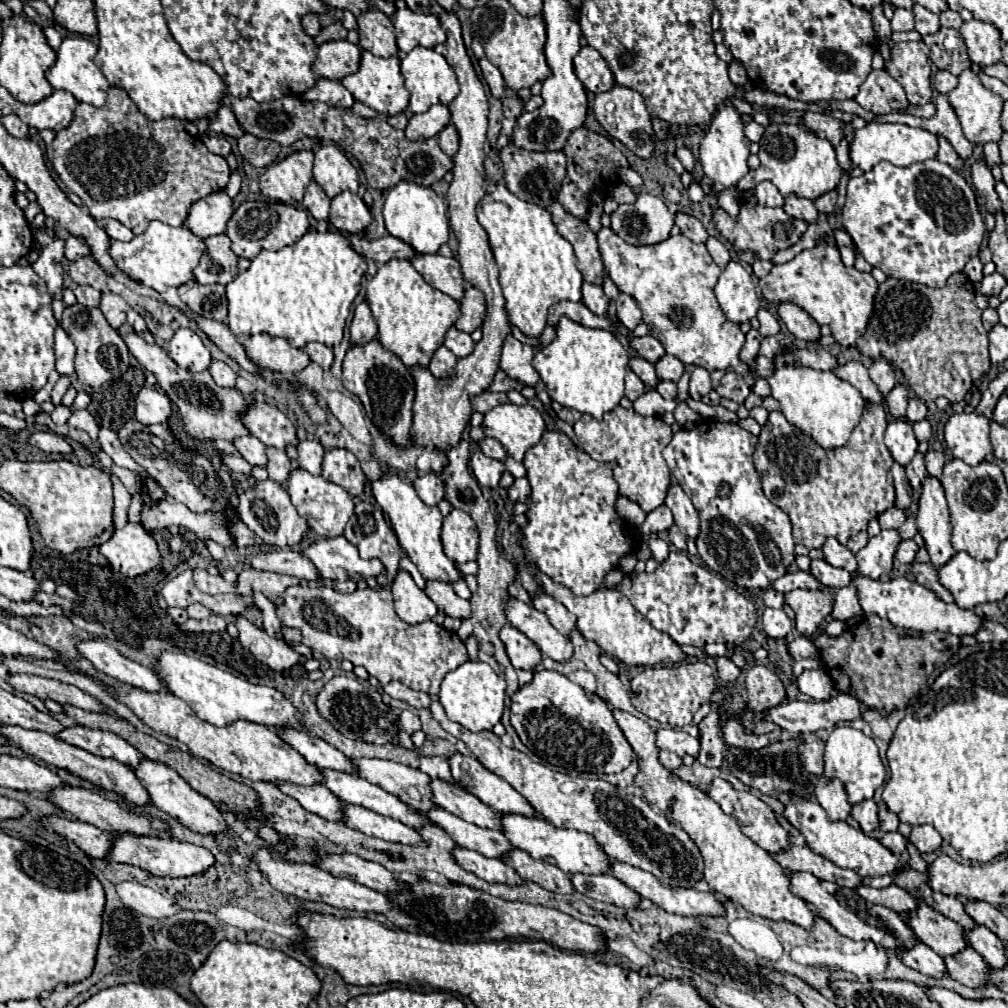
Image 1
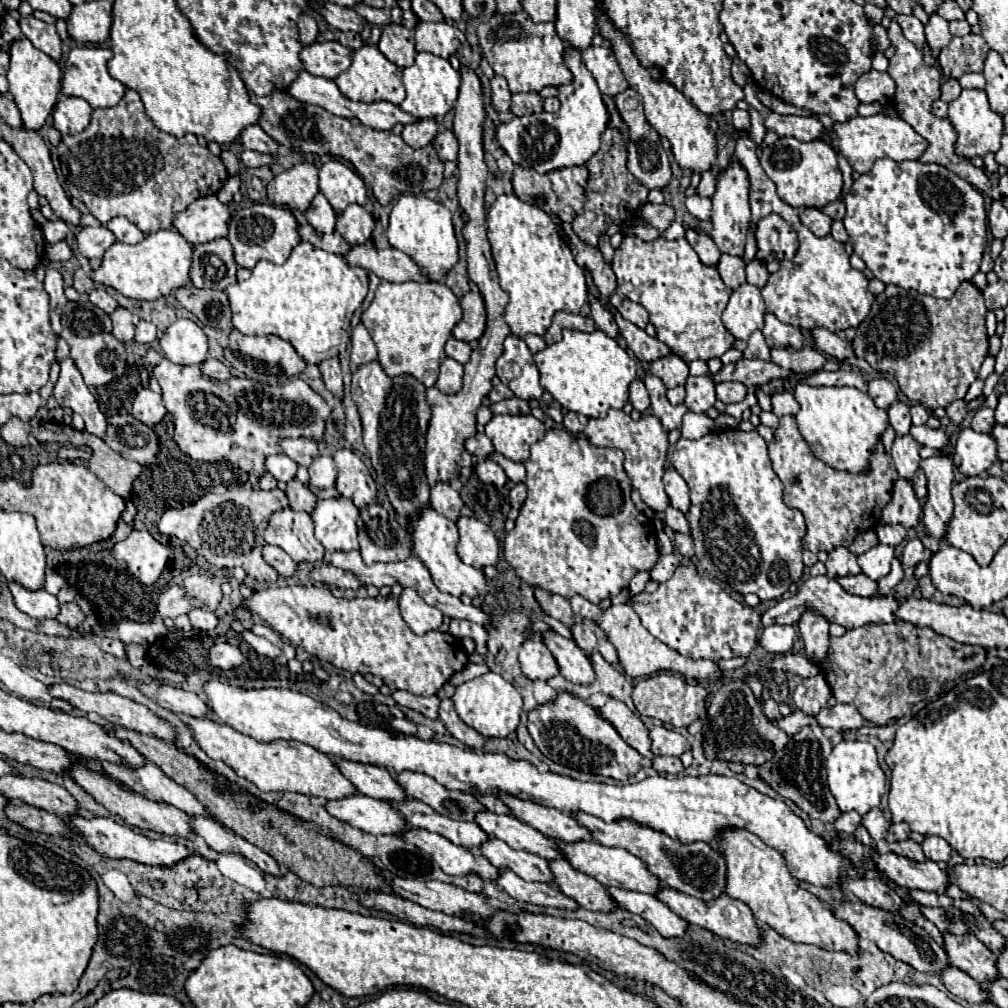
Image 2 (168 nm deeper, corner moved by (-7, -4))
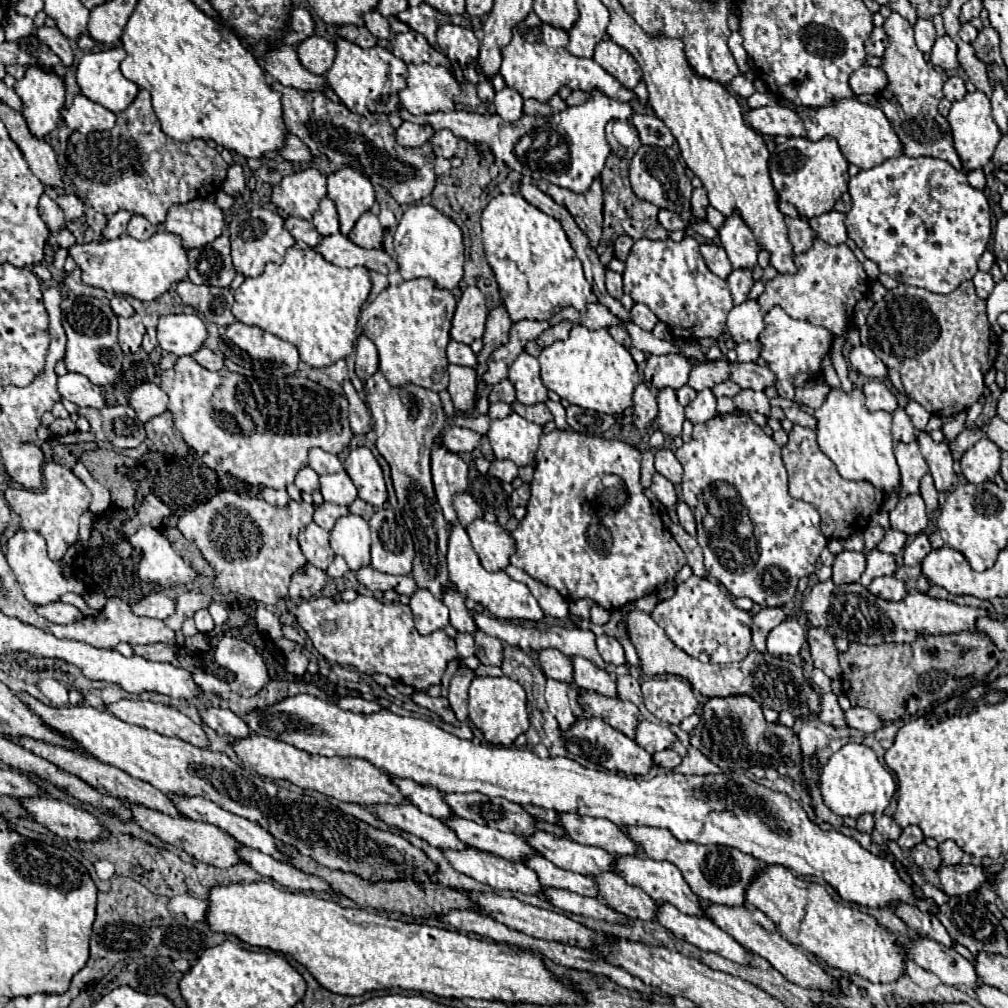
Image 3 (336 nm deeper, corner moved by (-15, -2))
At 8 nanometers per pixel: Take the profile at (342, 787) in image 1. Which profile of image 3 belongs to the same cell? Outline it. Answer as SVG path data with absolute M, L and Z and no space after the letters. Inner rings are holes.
M459 816L447 818L447 826L451 826L451 830L455 830L455 834L459 834L459 838L463 838L463 842L467 842L469 846L497 854L505 860L519 862L529 854L537 854L521 836L511 832L501 832L489 826L481 826L477 822Z

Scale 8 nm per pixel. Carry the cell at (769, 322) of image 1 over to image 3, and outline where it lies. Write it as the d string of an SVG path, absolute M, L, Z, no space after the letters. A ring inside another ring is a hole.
M775 306L765 316L767 328L759 336L763 344L761 358L767 360L767 366L777 374L777 390L781 398L795 400L795 386L791 384L793 376L797 372L819 372L823 356L831 350L833 334L821 326L813 326L809 322L799 322L787 316L787 312L781 306Z

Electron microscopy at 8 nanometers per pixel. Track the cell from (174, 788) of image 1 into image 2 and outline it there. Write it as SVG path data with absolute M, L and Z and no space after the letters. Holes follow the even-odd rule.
M193 816L191 824L195 828L195 832L207 842L207 846L211 846L215 852L233 852L233 854L241 854L243 858L251 860L253 864L259 866L261 872L271 874L271 876L281 876L281 868L277 864L275 858L271 858L267 852L263 852L261 848L253 846L251 842L243 840L241 836L237 836L235 832L227 830L223 824L203 818L203 816Z

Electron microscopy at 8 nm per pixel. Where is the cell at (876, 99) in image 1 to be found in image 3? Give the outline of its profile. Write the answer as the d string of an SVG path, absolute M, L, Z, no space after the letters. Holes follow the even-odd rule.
M861 66L859 70L853 72L853 76L849 78L849 84L857 96L879 94L879 90L883 90L883 86L887 86L887 74L883 74L881 68Z

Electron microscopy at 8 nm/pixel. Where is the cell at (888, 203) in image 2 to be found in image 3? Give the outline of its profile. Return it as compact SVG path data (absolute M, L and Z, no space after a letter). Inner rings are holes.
M899 156L871 170L861 170L847 186L851 194L851 210L845 220L847 234L883 274L889 274L901 284L919 286L937 294L949 294L977 274L977 262L991 238L991 210L987 196L967 182L965 172L955 170L939 158Z

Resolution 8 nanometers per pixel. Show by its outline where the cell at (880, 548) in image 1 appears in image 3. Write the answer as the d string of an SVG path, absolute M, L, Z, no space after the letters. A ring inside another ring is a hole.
M871 550L867 554L867 570L861 576L861 584L867 586L877 576L893 576L897 570L897 562L893 554L883 554L879 550Z

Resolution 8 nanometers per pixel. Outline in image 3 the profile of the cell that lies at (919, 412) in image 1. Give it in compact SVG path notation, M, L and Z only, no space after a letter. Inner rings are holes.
M909 402L909 404L905 406L905 410L907 410L907 414L909 414L913 426L915 426L917 430L925 430L925 426L927 426L931 414L929 414L921 404L917 404L917 402Z

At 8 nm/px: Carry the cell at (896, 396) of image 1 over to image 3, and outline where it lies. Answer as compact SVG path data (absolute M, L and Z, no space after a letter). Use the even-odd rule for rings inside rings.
M897 408L893 412L893 438L897 442L913 442L915 436L915 428L911 426L911 418L907 418L905 408Z

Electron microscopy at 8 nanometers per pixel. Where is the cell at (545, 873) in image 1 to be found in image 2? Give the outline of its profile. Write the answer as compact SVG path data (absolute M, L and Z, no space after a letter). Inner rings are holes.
M553 860L549 862L551 870L555 872L555 888L563 894L571 896L579 902L579 906L593 910L593 912L611 912L617 910L615 900L607 892L603 884L599 884L593 876L587 876L575 870L567 860Z

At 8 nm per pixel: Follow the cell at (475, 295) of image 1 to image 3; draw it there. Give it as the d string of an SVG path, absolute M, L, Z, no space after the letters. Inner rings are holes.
M469 286L457 302L451 326L451 338L463 344L471 344L473 340L481 338L485 332L487 314L489 310L483 292L477 286Z

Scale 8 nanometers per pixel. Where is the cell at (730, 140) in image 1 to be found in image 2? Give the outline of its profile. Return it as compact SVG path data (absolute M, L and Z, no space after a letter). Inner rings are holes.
M731 158L727 170L721 176L717 176L717 190L713 194L713 216L711 216L711 222L713 222L711 238L723 254L743 256L749 218L751 218L751 210L749 210L749 176L747 176L747 170L741 166L741 162L737 158Z

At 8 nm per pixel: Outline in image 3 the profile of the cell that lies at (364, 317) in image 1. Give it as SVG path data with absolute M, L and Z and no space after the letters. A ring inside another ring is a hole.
M363 334L359 336L357 342L357 350L355 350L355 372L361 380L367 380L369 376L373 376L377 372L379 366L379 354L377 354L377 346Z

